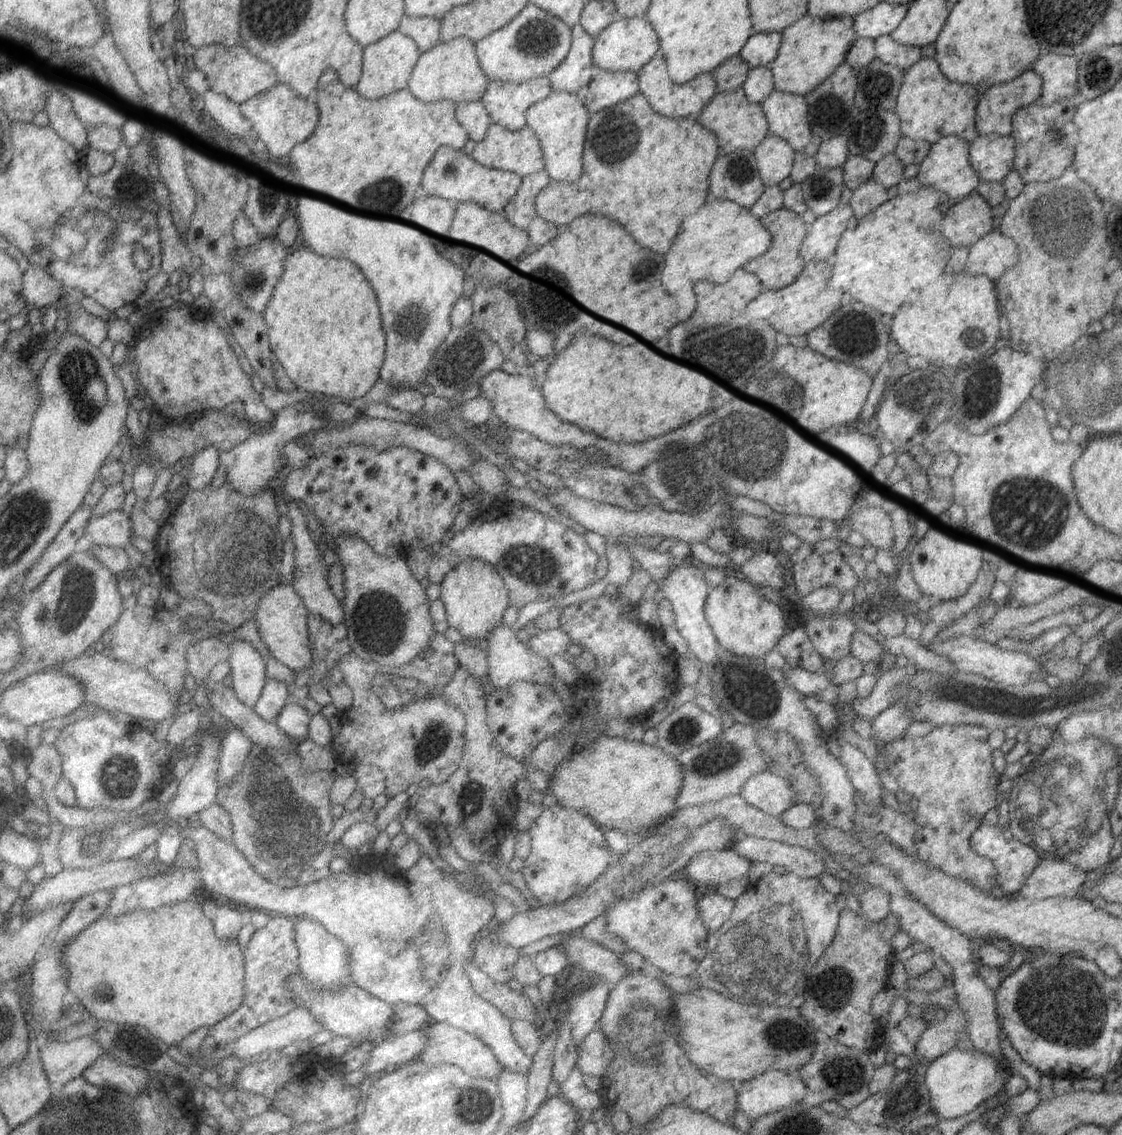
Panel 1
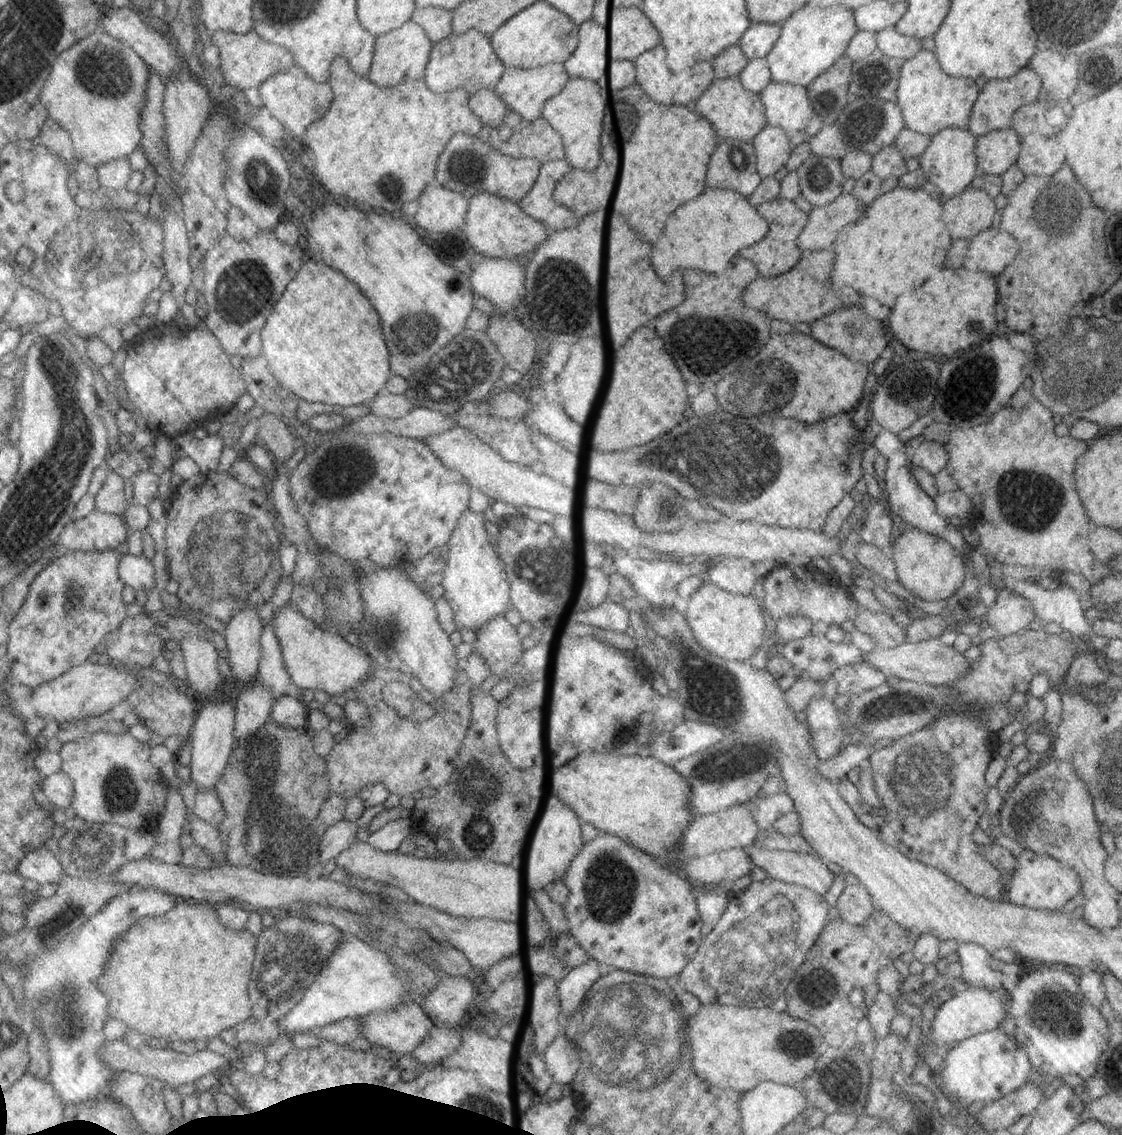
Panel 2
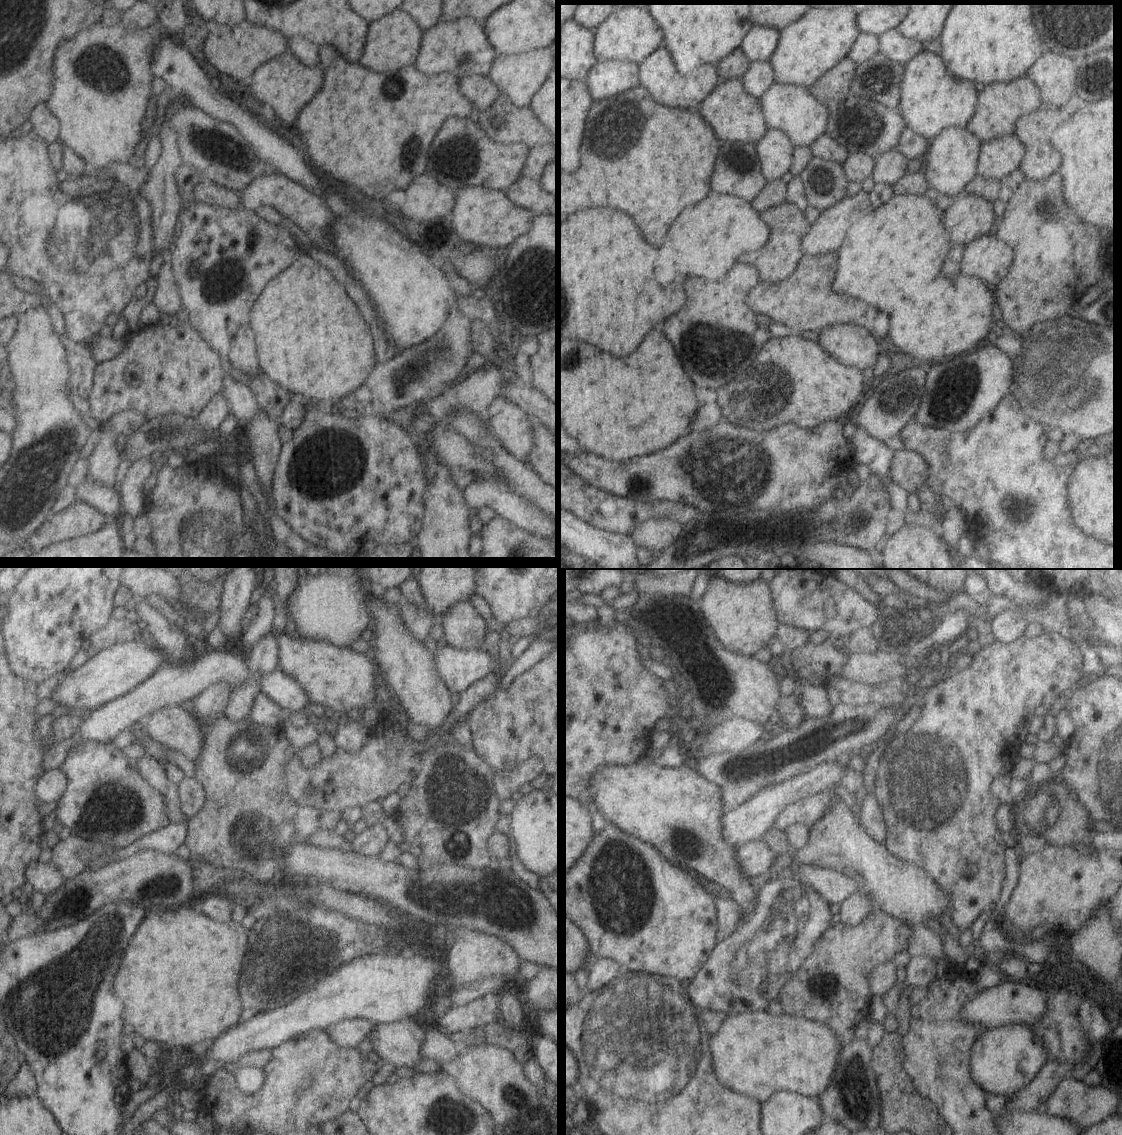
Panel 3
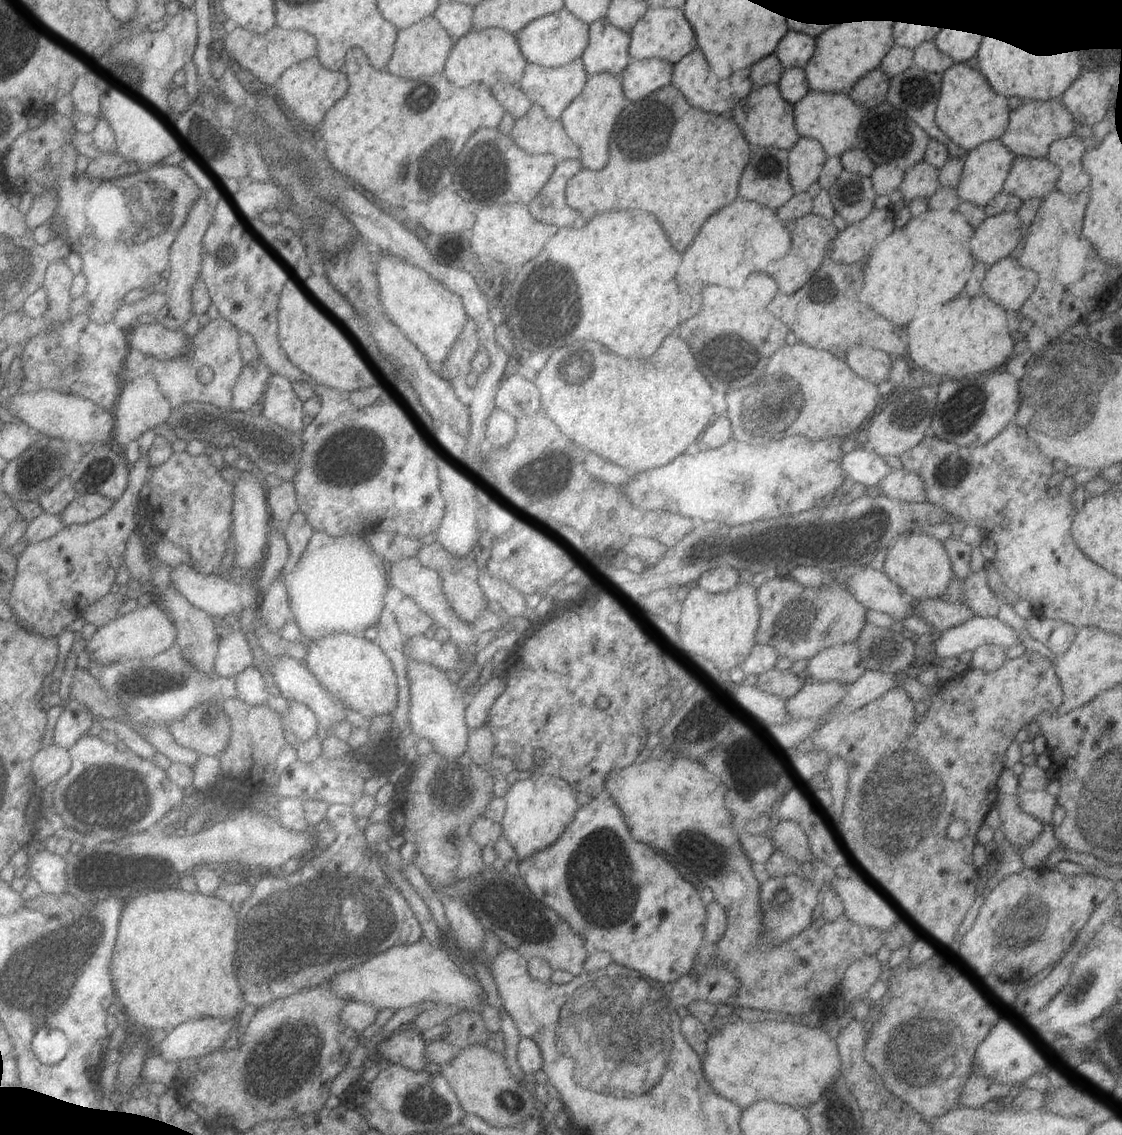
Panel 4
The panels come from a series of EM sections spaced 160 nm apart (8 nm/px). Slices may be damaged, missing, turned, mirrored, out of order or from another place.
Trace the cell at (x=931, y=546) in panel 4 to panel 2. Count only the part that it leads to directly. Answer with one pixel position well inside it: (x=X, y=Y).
(x=928, y=567)

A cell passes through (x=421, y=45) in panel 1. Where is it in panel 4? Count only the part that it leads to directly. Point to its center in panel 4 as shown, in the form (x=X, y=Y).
(x=456, y=19)

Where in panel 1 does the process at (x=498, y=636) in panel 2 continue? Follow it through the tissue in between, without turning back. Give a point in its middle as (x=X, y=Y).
(x=510, y=662)

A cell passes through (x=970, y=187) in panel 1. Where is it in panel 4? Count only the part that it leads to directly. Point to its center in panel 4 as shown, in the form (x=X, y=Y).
(x=984, y=171)

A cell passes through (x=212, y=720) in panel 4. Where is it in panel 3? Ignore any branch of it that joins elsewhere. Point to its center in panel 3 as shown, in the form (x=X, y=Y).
(x=172, y=727)

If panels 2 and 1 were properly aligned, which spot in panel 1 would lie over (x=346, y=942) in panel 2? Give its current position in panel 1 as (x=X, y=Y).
(x=337, y=939)

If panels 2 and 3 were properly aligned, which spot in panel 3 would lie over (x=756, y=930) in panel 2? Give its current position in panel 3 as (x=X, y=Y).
(x=768, y=933)

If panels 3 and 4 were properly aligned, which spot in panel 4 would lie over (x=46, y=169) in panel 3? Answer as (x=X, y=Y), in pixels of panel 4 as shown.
(x=82, y=146)

